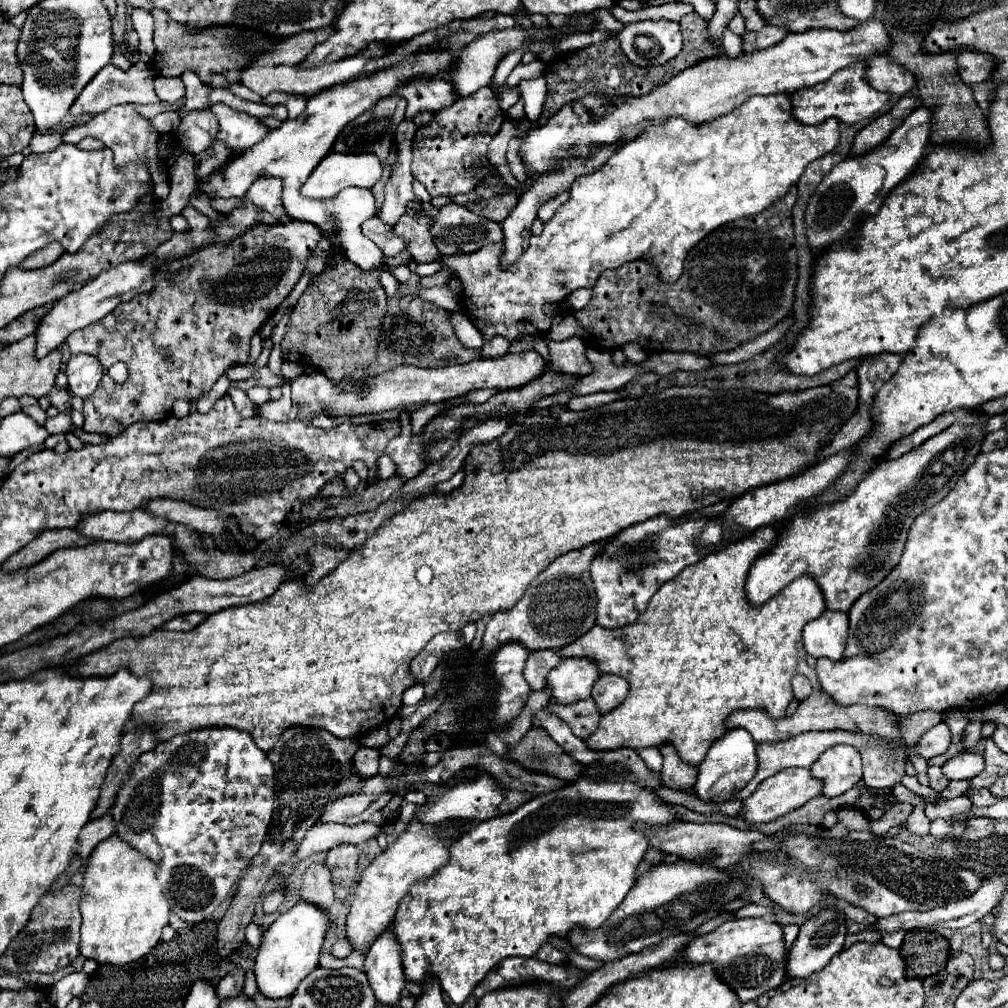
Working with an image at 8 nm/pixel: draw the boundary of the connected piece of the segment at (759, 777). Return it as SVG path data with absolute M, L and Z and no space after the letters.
M811 731L811 733L801 733L797 735L795 739L787 739L787 741L781 741L781 743L769 743L769 745L757 745L757 757L759 757L759 767L757 767L757 773L755 777L751 779L751 783L737 793L737 799L745 799L747 795L751 795L757 785L783 771L783 769L789 769L789 767L811 767L819 755L827 749L827 747L833 747L833 745L839 745L839 743L847 743L847 745L853 745L855 749L863 749L863 747L871 747L871 745L877 745L879 739L877 737L867 737L867 735L857 735L857 733L847 733L847 731Z

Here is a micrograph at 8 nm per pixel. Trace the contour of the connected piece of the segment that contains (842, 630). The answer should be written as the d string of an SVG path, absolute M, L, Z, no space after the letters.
M823 611L823 615L803 629L805 651L813 657L829 657L833 661L843 659L847 645L849 617L841 611Z

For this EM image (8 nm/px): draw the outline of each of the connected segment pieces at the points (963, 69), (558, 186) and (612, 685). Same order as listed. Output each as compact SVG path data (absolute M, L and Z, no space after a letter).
M959 51L957 53L957 73L965 85L975 85L993 73L995 63L989 55L983 53L973 53L973 51Z
M603 149L603 151L599 151L599 153L593 153L587 161L585 161L585 159L569 159L569 161L565 161L565 163L561 165L559 171L555 171L555 173L551 173L551 175L543 175L543 179L537 179L537 181L521 195L521 199L519 199L517 207L513 209L513 213L501 223L501 229L503 229L505 239L507 239L507 241L505 241L505 253L501 255L501 263L503 263L503 265L509 265L509 263L517 261L517 259L525 253L525 249L529 247L529 237L531 237L531 223L537 219L537 211L539 211L539 207L541 207L545 201L549 201L549 199L555 197L555 195L561 195L563 191L569 191L573 179L577 179L579 175L587 175L587 173L591 173L591 171L597 171L613 153L615 153L615 149Z
M601 675L591 691L591 697L599 709L599 713L609 713L617 705L623 703L623 699L629 693L629 683L619 679L617 675Z

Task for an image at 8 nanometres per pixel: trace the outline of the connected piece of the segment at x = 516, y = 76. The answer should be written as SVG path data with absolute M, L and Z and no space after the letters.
M539 59L531 61L529 64L519 63L519 65L511 71L511 75L509 75L509 79L507 79L507 85L517 85L521 79L539 78L544 72L545 63L541 63Z

